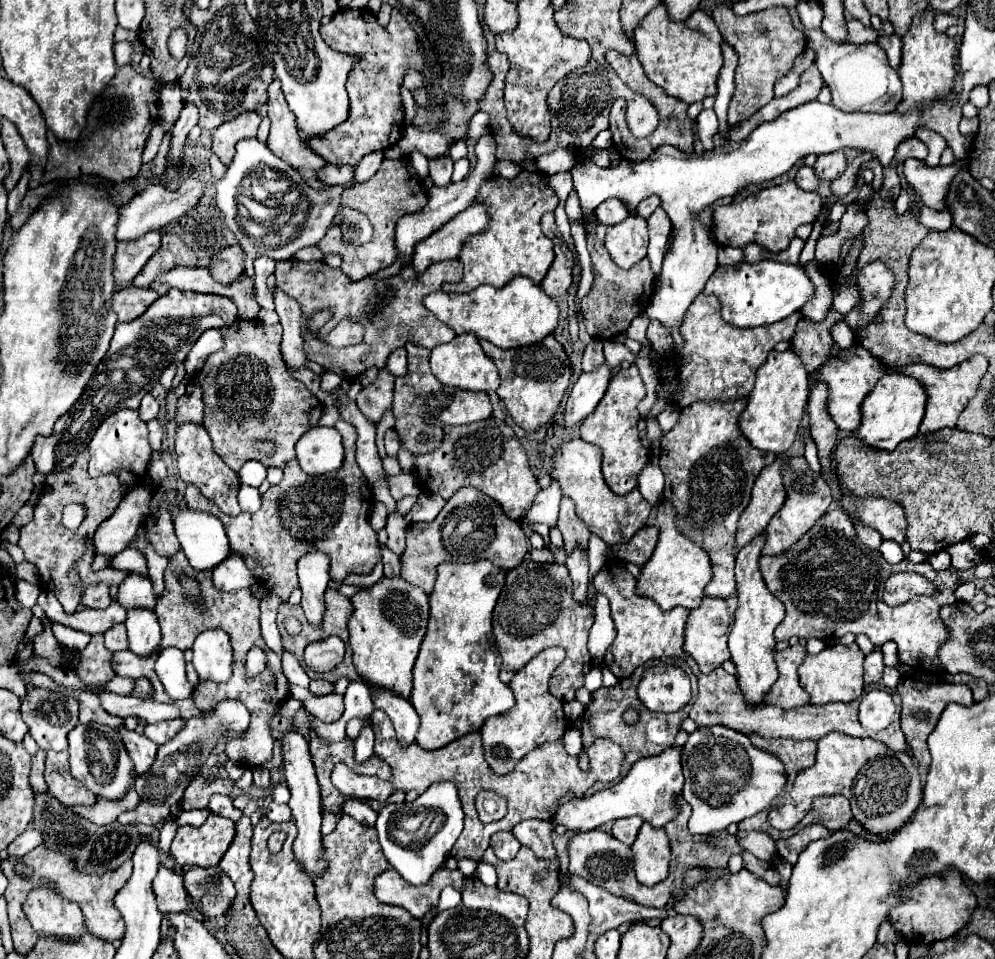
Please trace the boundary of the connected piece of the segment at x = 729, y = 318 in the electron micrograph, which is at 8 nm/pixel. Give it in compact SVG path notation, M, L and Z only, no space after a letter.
M760 260L760 262L742 262L736 266L718 268L709 278L703 293L714 294L720 300L722 320L736 328L756 328L774 324L792 312L798 312L806 300L814 296L814 286L804 274L802 266Z

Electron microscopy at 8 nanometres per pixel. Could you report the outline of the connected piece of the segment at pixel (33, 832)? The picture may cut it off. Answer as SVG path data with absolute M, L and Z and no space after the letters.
M34 828L27 829L20 836L17 836L12 843L6 848L8 856L21 858L32 852L43 842L42 833Z

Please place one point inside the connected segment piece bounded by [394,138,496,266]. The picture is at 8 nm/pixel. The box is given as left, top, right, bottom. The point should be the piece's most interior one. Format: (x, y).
(443, 204)

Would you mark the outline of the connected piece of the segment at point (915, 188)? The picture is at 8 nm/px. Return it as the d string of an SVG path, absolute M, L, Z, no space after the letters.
M906 160L904 162L904 176L910 190L918 196L918 200L932 208L932 210L946 210L946 194L956 176L956 166L934 166L928 168L920 160Z

